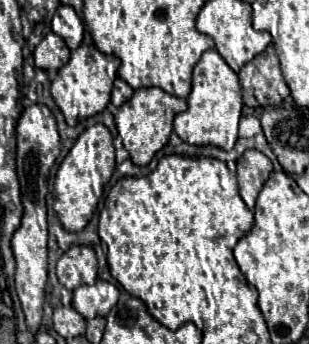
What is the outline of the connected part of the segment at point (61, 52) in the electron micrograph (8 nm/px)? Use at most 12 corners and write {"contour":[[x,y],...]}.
{"contour":[[48,33],[34,51],[34,63],[58,73],[70,59],[66,43]]}

